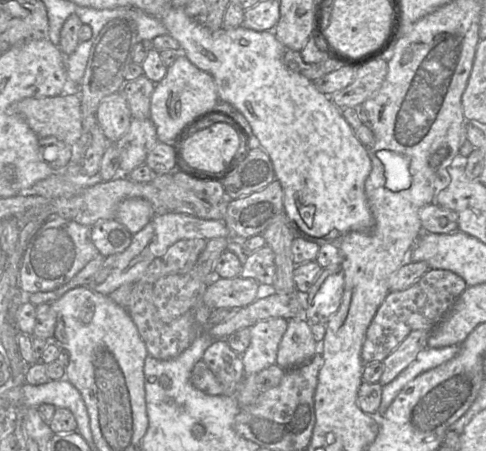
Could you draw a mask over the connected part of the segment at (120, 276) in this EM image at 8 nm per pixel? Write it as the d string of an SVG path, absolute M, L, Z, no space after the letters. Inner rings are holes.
M168 212L163 215L155 215L144 228L142 228L139 232L132 235L132 240L129 247L122 253L116 254L116 261L114 262L114 267L112 268L107 278L99 284L91 283L83 287L89 287L90 289L93 289L98 293L109 295L111 292L115 291L121 285L138 281L144 275L145 271L147 270L151 262L155 258L162 256L166 252L166 250L177 241L194 238L205 239L208 241L212 238L217 237L224 238L231 237L231 232L224 224L224 221L205 220L182 213L172 213L172 212Z

